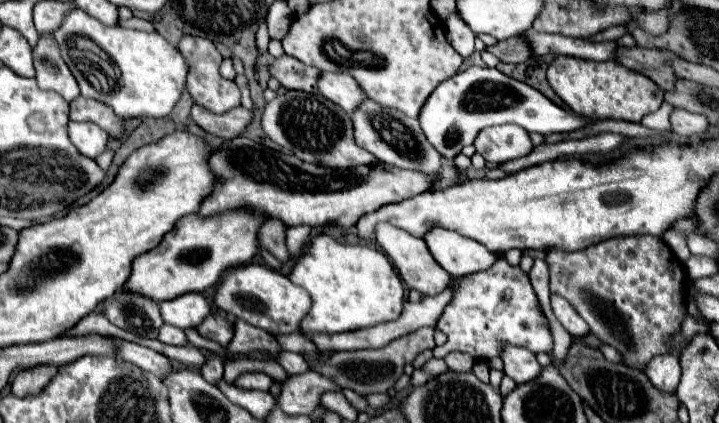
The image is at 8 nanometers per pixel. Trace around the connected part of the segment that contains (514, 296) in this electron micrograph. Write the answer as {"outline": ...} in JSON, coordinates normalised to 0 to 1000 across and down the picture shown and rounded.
{"outline":[[[694,610],[691,624],[675,643],[630,657],[630,704],[616,733],[608,775],[619,785],[622,809],[602,827],[605,846],[616,846],[636,827],[655,837],[661,851],[683,851],[697,842],[700,813],[725,818],[741,837],[764,837],[769,827],[766,771],[752,733],[736,652],[722,629],[708,629],[702,610]]]}

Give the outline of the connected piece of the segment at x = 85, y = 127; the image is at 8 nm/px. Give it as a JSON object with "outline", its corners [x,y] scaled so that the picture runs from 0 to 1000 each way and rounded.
{"outline":[[[96,288],[96,326],[124,374],[138,369],[152,336],[152,317],[129,288]]]}

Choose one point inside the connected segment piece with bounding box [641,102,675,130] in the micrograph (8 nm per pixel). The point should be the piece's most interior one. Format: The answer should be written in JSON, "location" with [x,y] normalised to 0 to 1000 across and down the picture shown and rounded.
{"location":[917,284]}

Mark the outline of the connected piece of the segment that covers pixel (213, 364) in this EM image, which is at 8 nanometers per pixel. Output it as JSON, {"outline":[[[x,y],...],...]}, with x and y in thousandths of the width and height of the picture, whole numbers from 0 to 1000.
{"outline":[[[307,842],[288,851],[288,861],[280,870],[280,889],[282,889],[288,903],[293,903],[293,908],[302,913],[305,898],[307,898]]]}

